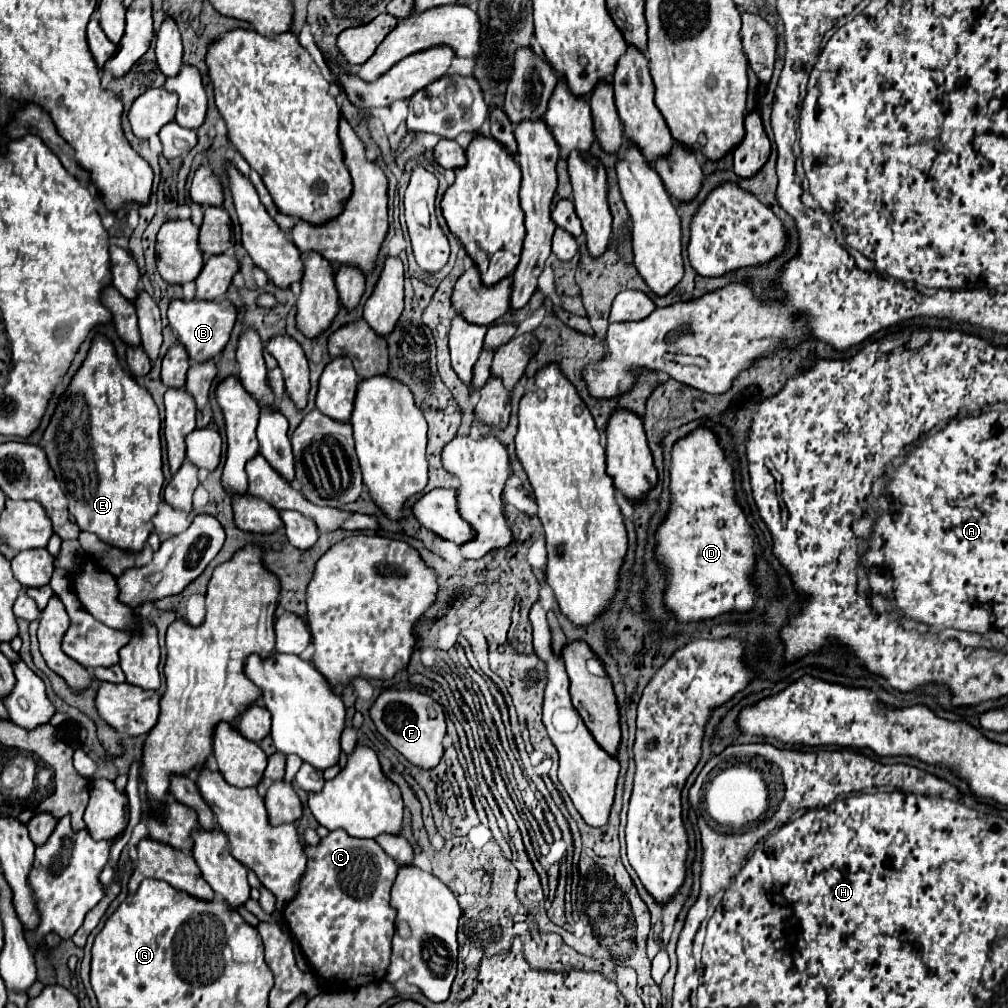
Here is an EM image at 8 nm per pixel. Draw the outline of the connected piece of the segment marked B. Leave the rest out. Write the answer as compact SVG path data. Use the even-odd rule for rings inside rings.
M174 298L168 306L168 322L174 330L174 334L178 336L178 340L186 346L190 362L198 364L198 362L206 362L210 358L214 358L218 352L224 350L230 332L234 328L236 322L236 308L230 300L222 298L222 300L178 300Z

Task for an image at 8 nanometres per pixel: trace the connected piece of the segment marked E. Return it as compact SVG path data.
M96 336L90 352L76 372L70 388L62 396L56 414L52 416L46 432L46 456L56 472L80 530L96 534L104 544L124 552L140 554L146 538L154 530L152 518L162 502L162 449L161 419L158 408L146 388L142 388L118 362L114 346L104 336Z

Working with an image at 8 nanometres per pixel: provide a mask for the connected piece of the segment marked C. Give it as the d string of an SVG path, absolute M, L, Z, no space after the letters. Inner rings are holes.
M344 830L330 832L318 846L306 846L306 856L306 874L302 876L296 898L284 908L284 918L308 964L330 990L352 990L368 982L384 980L390 964L390 944L396 918L390 906L390 890L396 880L398 864L374 840L358 840L348 836Z

